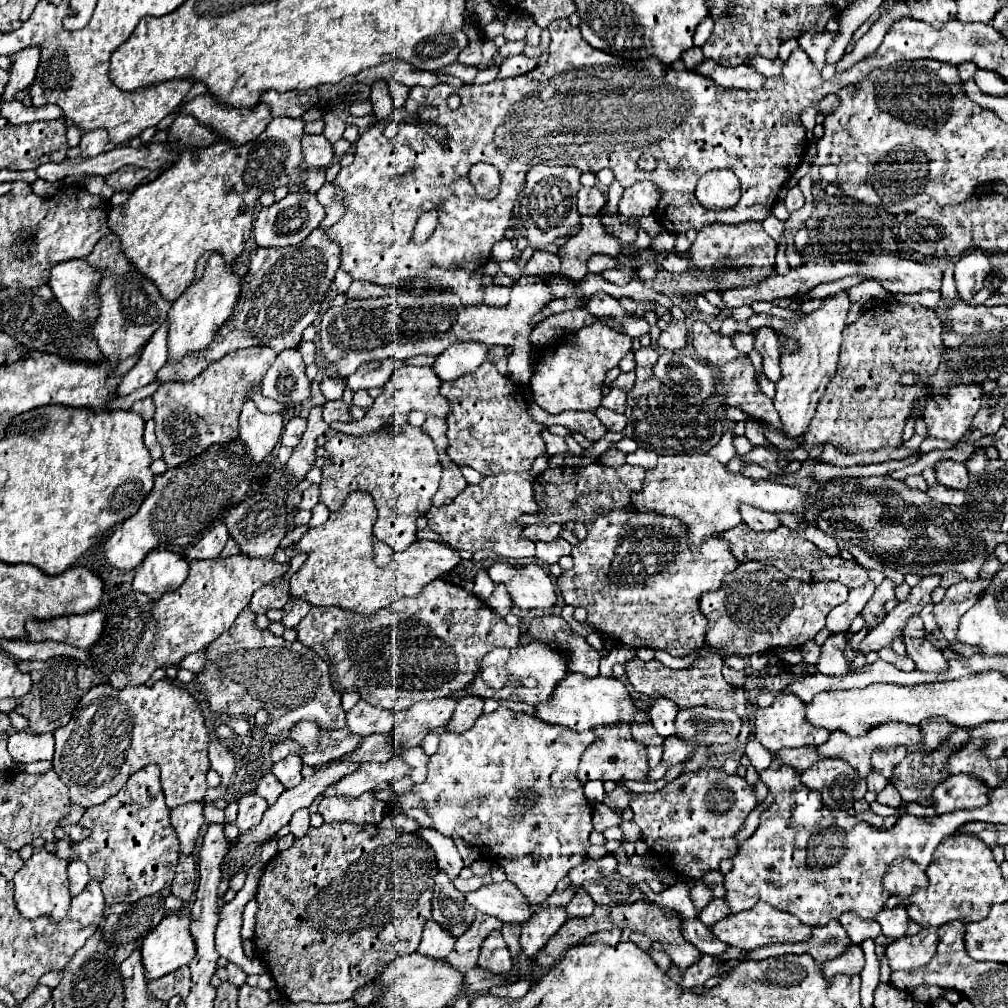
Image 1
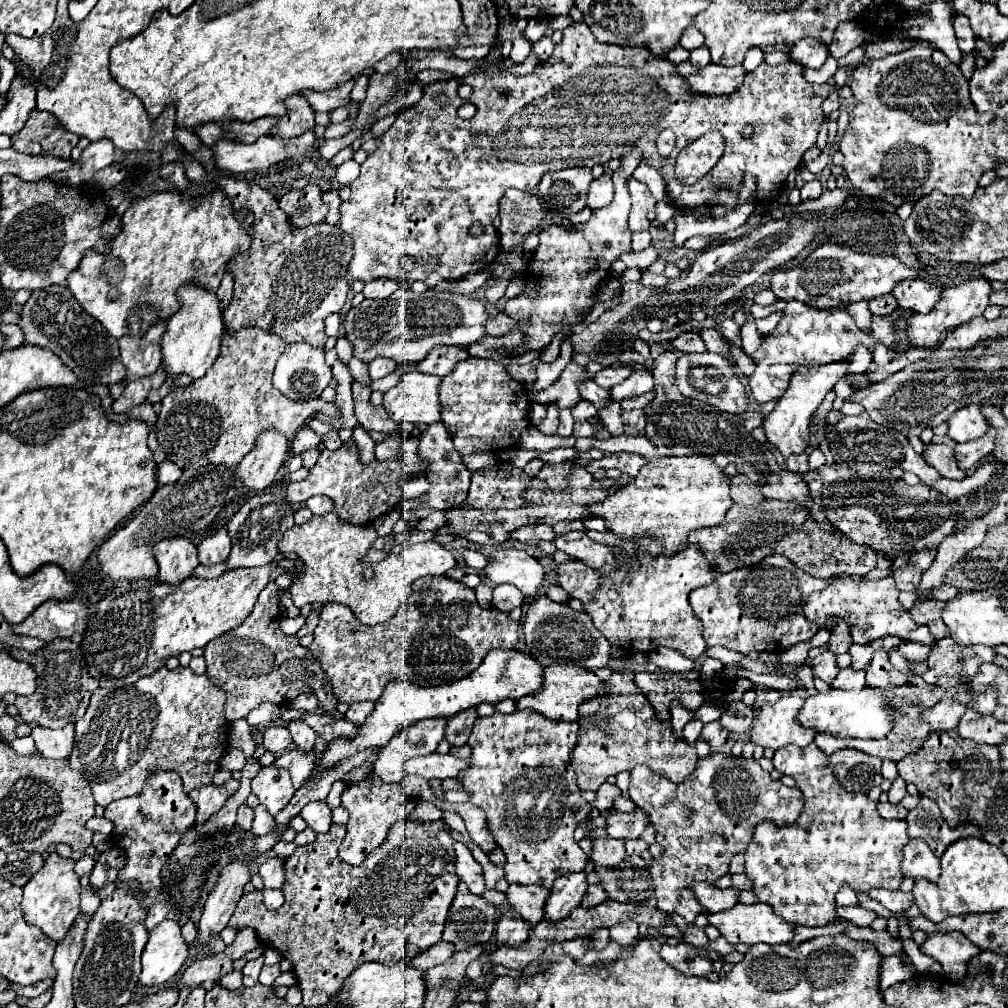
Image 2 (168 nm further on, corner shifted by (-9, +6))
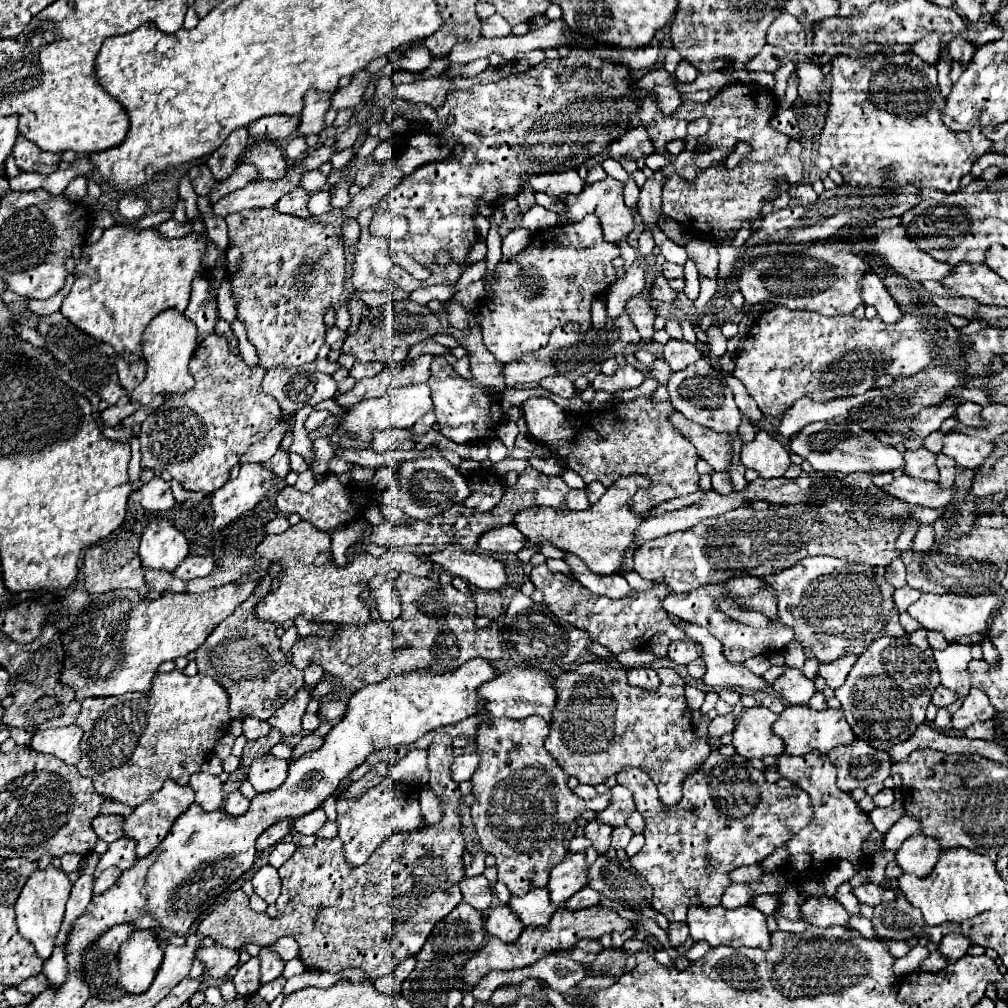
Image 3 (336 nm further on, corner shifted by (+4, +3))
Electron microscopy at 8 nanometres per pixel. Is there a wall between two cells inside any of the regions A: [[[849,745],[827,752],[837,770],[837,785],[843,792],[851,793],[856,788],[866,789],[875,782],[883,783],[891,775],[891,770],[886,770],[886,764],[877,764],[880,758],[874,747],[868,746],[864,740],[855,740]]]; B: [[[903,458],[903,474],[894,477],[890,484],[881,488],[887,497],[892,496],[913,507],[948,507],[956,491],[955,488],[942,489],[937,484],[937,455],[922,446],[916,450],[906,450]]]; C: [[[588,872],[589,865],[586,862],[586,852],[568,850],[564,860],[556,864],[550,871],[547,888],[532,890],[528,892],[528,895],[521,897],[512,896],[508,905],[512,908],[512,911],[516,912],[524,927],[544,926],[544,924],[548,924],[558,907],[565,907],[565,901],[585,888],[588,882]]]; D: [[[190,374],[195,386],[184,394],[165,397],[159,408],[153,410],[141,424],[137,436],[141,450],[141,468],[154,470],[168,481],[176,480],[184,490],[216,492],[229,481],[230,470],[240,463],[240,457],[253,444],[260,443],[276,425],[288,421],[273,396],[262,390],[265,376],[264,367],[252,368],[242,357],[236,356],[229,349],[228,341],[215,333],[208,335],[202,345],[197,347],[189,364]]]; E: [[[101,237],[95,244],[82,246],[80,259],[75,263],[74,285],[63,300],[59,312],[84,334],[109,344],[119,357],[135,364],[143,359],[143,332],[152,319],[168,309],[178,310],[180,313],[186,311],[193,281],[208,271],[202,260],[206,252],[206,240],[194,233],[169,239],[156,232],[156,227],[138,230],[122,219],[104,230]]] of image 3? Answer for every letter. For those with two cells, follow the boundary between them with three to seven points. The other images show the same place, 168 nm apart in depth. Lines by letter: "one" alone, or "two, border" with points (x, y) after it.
A: one
B: two, border (903, 473), (918, 479), (936, 482)
C: two, border (547, 888), (548, 897), (553, 903), (563, 902)
D: one
E: one

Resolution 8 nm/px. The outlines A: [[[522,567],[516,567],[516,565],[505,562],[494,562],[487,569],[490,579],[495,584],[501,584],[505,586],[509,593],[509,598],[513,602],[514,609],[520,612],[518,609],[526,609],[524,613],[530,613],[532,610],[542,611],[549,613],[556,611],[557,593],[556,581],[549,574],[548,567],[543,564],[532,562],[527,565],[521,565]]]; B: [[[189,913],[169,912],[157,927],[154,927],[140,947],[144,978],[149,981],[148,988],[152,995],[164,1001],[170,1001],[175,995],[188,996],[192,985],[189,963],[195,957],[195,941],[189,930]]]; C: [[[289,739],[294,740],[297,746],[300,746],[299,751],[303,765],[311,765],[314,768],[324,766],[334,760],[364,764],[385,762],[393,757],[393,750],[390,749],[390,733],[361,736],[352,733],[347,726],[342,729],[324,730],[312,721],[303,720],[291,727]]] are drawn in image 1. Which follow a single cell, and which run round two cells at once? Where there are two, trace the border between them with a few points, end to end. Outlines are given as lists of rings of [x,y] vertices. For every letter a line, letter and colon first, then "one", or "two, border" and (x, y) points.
A: one
B: two, border (188, 965), (184, 964), (172, 972), (168, 972), (149, 982)
C: two, border (363, 736), (358, 746), (349, 753), (344, 754), (341, 759)

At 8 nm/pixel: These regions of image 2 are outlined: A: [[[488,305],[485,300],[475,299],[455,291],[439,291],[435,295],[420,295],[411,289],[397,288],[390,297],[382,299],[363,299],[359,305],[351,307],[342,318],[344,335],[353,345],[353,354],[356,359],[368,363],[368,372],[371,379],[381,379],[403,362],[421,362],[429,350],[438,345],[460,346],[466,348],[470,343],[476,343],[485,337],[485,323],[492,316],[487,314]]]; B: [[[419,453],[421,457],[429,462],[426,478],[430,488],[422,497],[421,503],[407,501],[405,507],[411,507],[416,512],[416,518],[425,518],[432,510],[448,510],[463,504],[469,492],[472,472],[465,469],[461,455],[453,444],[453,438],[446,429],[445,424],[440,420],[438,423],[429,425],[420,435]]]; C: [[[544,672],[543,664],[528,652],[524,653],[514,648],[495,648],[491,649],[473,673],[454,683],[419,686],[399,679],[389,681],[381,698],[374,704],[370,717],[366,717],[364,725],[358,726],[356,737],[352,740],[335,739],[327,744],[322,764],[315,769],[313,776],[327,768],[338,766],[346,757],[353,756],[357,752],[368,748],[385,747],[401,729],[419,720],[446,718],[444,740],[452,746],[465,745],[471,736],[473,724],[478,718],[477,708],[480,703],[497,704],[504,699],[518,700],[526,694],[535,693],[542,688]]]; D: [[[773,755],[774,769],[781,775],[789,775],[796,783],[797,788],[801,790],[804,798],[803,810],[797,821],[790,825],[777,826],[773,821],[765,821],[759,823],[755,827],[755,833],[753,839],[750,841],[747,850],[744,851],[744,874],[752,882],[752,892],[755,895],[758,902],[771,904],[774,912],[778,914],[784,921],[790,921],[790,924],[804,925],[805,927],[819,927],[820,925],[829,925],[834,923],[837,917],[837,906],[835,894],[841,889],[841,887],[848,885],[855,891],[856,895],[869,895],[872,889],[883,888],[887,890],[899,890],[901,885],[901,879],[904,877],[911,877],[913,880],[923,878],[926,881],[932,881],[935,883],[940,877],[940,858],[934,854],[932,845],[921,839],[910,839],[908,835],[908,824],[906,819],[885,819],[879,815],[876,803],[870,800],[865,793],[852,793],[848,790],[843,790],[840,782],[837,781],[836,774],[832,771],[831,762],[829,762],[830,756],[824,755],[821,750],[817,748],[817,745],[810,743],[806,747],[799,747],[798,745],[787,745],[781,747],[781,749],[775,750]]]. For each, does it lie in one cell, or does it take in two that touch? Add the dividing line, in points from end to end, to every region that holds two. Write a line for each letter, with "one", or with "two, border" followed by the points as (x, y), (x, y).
A: two, border (368, 363), (373, 358), (379, 356), (388, 356), (398, 363)
B: one
C: two, border (476, 708), (469, 707), (447, 719)
D: two, border (910, 839), (901, 850), (902, 857), (899, 864), (900, 871), (904, 875)

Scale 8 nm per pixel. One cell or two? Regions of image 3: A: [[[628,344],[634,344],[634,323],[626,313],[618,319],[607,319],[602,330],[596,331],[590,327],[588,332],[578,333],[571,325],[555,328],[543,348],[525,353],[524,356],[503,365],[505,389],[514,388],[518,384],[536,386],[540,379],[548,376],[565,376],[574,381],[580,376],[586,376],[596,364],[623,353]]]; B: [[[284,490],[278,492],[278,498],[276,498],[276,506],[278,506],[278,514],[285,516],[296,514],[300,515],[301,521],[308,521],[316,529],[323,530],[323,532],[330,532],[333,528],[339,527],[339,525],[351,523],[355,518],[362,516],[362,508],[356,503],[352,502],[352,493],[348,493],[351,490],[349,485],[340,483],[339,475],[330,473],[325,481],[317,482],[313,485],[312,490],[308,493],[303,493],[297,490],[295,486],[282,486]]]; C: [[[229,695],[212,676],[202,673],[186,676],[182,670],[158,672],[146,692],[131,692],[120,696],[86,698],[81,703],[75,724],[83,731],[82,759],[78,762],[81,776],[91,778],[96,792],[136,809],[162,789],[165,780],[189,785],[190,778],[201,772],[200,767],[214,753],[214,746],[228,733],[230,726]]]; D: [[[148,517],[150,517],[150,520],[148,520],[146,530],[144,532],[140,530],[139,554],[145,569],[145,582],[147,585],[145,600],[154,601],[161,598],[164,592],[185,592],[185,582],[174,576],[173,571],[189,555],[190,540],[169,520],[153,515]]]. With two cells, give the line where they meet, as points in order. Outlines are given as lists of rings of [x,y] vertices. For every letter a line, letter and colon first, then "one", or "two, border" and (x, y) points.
A: one
B: one
C: one
D: two, border (145, 569), (161, 568), (172, 572)

